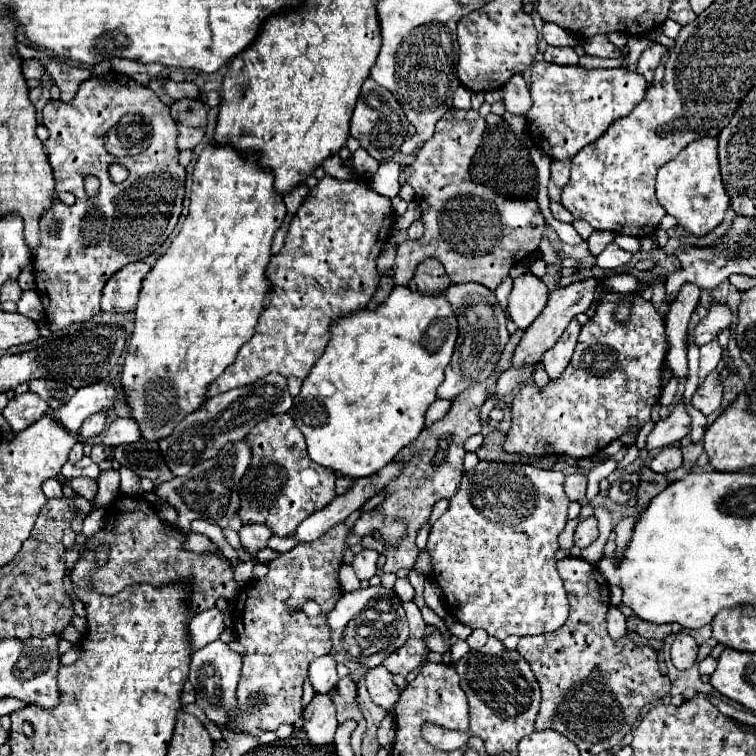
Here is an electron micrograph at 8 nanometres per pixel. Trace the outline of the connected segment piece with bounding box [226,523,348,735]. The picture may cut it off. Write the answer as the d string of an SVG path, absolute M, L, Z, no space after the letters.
M344 523L332 527L332 531L324 533L324 537L320 537L312 543L298 545L292 551L274 557L268 563L270 571L266 573L264 579L250 581L240 589L240 593L234 601L232 623L234 623L236 639L248 649L248 653L242 657L242 661L244 661L242 677L240 677L240 683L236 689L238 711L236 711L236 715L232 715L228 719L226 729L238 731L238 733L248 733L248 735L260 735L264 731L276 731L282 723L296 723L302 717L300 699L302 699L302 685L306 679L308 665L316 657L328 655L332 649L332 643L330 643L330 631L326 627L324 615L308 617L304 611L288 613L288 609L302 607L306 601L316 601L322 607L322 611L326 613L338 603L338 599L342 595L342 589L338 583L338 571L342 567L344 551L348 549L346 535L348 535L348 529Z

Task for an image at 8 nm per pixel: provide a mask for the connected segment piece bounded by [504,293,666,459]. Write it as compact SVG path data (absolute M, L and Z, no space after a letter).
M606 293L596 317L590 319L578 337L572 361L558 381L542 391L528 383L512 401L512 429L504 449L522 455L568 453L576 459L592 457L610 441L628 433L630 417L650 421L652 407L660 401L660 371L666 355L664 321L650 301L636 297L628 323L614 321L614 309L622 293Z

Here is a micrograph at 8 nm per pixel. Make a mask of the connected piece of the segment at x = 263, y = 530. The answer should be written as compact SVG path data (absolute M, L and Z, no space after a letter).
M242 525L242 529L238 531L240 533L240 541L242 541L242 547L248 551L248 553L258 553L266 541L272 537L272 533L268 531L268 527L264 525Z

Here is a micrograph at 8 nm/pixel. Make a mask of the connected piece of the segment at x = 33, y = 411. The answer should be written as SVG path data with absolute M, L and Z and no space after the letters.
M28 391L22 395L14 395L10 399L10 403L4 407L2 415L10 423L12 431L18 433L18 431L24 431L26 427L30 427L32 423L36 423L46 411L48 411L48 403L44 403L44 399L40 399L38 395L32 395L32 391Z

